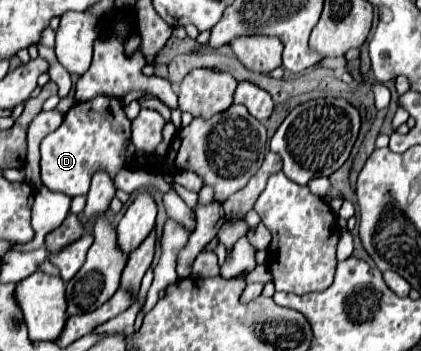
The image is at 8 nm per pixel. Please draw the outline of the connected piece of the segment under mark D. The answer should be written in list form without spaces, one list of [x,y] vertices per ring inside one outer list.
[[[96,97],[90,103],[76,103],[66,113],[62,125],[54,133],[46,135],[40,143],[40,153],[42,153],[40,177],[44,187],[56,193],[64,193],[68,197],[86,195],[90,187],[90,179],[96,171],[106,169],[114,177],[124,167],[124,151],[128,145],[128,137],[130,137],[130,123],[128,119],[124,119],[124,107],[118,97]]]

